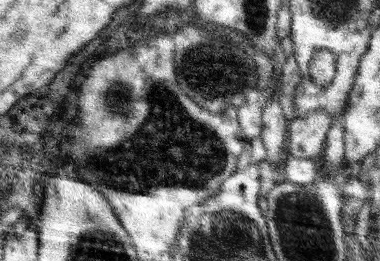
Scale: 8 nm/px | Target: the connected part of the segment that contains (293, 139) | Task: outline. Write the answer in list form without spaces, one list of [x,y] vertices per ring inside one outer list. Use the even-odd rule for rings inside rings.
[[[324,109],[312,111],[288,124],[287,156],[319,160],[331,127],[330,115]]]

